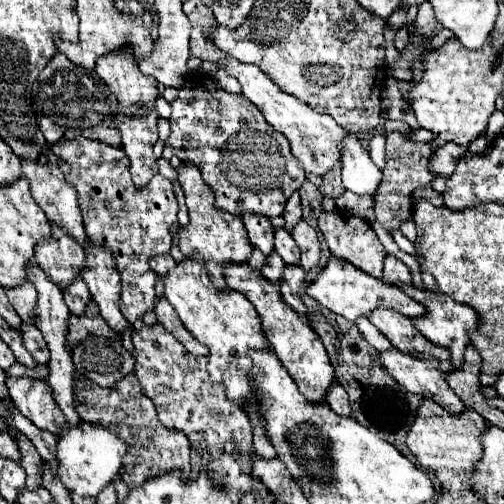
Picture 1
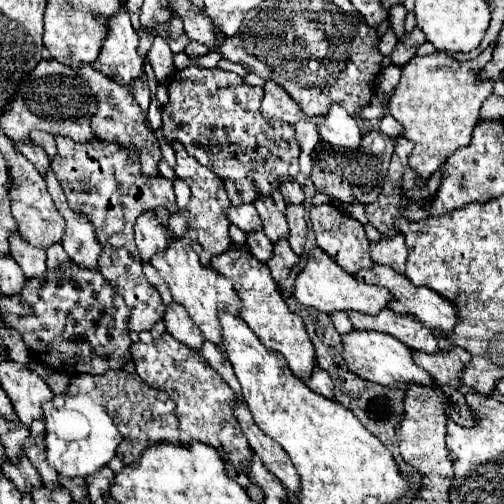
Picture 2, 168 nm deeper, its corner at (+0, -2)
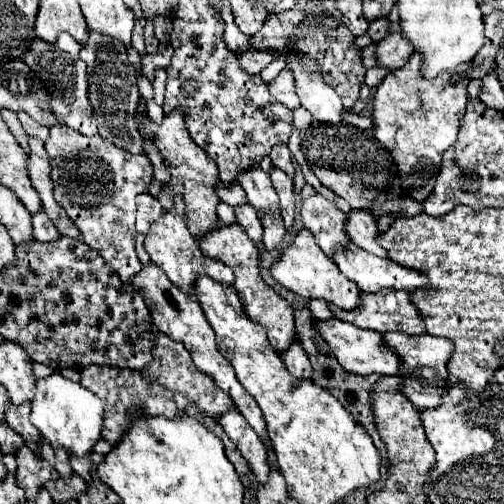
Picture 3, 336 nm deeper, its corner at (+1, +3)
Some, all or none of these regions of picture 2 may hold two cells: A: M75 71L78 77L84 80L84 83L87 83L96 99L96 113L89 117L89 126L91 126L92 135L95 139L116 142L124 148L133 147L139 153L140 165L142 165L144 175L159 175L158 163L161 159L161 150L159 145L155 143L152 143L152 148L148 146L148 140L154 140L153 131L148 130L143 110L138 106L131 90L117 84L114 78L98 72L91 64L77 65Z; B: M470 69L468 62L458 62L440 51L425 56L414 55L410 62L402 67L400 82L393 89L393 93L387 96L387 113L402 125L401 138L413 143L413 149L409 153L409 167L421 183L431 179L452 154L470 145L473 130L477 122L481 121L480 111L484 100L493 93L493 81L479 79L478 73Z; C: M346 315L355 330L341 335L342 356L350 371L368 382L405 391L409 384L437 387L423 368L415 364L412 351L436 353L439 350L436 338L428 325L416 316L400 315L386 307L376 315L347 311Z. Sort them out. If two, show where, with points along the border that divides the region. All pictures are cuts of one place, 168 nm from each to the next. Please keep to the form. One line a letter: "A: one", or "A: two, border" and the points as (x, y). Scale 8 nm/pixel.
A: one
B: one
C: two, border (355, 330), (372, 329), (381, 331), (395, 337), (413, 349)

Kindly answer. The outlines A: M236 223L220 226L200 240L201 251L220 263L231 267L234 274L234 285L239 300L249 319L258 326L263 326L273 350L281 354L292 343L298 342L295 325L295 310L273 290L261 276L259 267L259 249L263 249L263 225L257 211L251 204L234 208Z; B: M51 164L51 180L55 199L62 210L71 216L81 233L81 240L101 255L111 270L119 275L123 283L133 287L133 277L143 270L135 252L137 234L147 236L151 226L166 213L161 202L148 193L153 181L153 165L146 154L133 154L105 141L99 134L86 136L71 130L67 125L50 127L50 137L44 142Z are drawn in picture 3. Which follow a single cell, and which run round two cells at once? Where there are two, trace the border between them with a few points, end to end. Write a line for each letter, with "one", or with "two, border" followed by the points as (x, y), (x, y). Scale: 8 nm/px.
A: two, border (236, 223), (247, 235), (259, 248)
B: two, border (147, 192), (142, 192), (135, 199), (134, 227), (138, 232)

